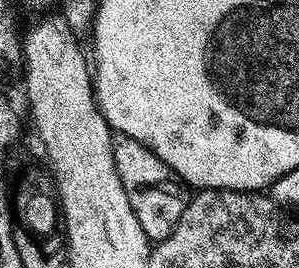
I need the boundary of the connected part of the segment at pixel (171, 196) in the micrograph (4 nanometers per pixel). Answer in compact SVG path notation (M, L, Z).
M120 135L114 145L113 162L117 166L117 178L121 178L121 186L125 186L125 198L129 198L129 206L133 206L137 222L141 222L141 230L145 230L148 241L151 242L169 238L187 208L188 185L179 179L169 165L161 162L161 158L157 158L153 150L149 150L141 142Z

